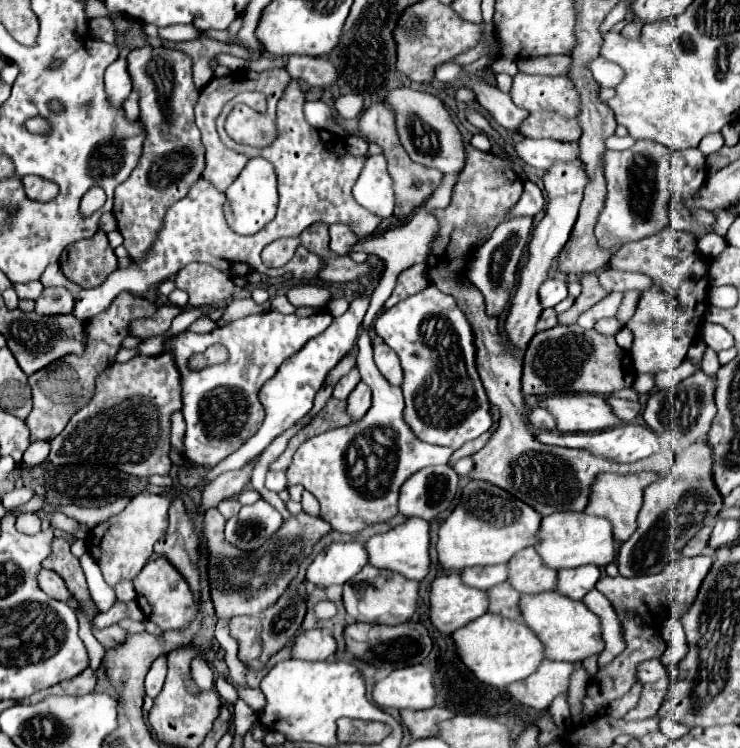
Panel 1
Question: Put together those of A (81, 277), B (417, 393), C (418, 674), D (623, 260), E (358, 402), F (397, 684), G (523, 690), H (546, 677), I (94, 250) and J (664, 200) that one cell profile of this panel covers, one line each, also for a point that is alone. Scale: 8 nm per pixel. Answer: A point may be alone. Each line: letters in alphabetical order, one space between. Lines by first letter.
A I
B
C F
D
E
G H
J

